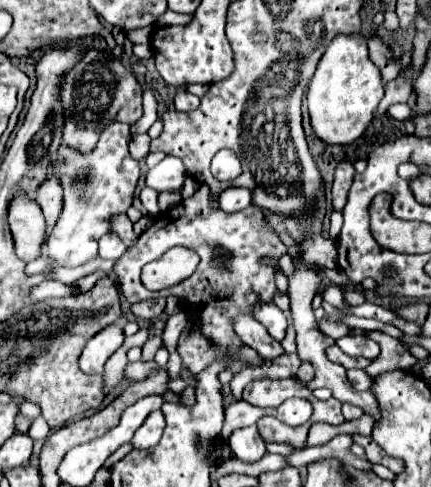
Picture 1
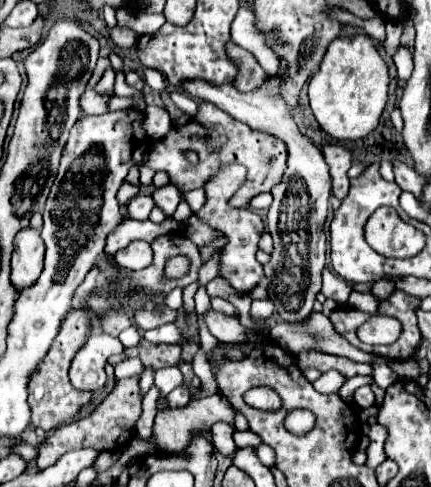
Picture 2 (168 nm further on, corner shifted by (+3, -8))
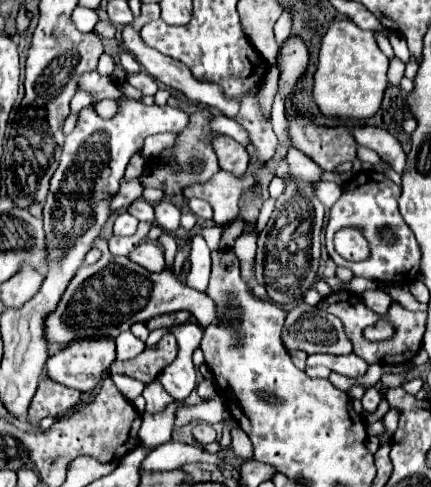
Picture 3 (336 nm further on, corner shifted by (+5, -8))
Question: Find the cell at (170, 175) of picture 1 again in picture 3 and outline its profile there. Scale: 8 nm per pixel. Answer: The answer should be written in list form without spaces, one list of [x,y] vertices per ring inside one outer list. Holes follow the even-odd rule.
[[[162,200],[154,206],[156,210],[156,224],[166,230],[166,232],[176,232],[180,228],[180,210],[168,202],[168,200]]]

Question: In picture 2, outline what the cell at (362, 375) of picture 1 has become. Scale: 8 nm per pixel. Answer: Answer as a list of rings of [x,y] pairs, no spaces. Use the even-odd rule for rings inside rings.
[[[360,386],[354,392],[354,404],[360,408],[370,408],[374,404],[374,394],[372,394],[370,386]]]

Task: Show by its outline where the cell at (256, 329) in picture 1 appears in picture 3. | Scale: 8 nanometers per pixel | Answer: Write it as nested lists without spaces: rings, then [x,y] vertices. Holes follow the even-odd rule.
[[[108,242],[100,246],[104,252],[102,258],[96,264],[82,266],[76,272],[56,310],[44,318],[44,340],[50,346],[66,346],[70,342],[90,338],[116,338],[120,332],[130,330],[136,322],[146,322],[154,316],[180,310],[188,310],[204,328],[216,322],[216,306],[212,300],[204,292],[186,286],[174,274],[172,260],[168,260],[168,268],[162,274],[152,274],[126,256],[112,256]]]

